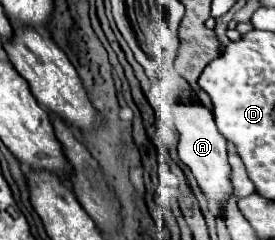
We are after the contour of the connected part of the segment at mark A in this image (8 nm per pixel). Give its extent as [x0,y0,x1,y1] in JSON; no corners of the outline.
[173,102,231,208]

